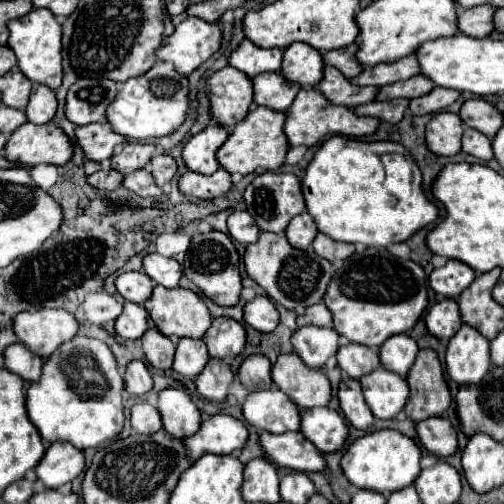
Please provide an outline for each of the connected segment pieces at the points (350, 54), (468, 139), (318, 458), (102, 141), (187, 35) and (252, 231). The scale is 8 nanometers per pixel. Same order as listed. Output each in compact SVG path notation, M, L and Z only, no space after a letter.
M359 42L347 46L347 48L339 48L339 50L331 50L331 52L325 52L323 54L323 60L325 64L331 64L335 66L337 70L341 70L347 78L355 78L357 74L361 74L361 64L357 62L355 54L359 50Z
M465 128L463 134L463 152L479 158L479 160L491 160L493 152L491 152L491 140L487 136L483 136L481 132L473 130L473 128Z
M301 432L285 434L259 434L259 446L265 456L281 468L291 468L297 472L321 472L325 468L323 454L301 436Z
M109 122L103 124L87 124L87 126L79 126L75 130L77 134L77 142L83 148L85 156L89 160L95 162L105 162L113 156L115 148L125 144L125 136L117 134Z
M187 16L175 26L175 32L163 38L157 50L159 60L167 60L181 74L191 74L209 60L223 42L223 30L217 22Z
M243 210L243 212L233 212L227 220L229 226L229 234L233 240L237 240L239 244L253 244L259 238L259 230L257 224L253 222L253 218Z

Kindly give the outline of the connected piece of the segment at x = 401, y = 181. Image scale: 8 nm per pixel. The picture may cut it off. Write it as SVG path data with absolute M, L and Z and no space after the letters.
M331 136L325 140L309 162L301 180L301 192L307 212L313 216L319 232L329 234L337 242L361 242L387 246L391 242L405 242L419 228L437 218L437 206L427 200L421 190L421 170L413 156L397 142L363 142L349 136Z

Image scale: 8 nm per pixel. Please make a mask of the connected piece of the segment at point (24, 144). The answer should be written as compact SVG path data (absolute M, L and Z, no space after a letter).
M55 120L41 126L25 122L7 140L5 158L25 166L63 166L73 158L73 144Z

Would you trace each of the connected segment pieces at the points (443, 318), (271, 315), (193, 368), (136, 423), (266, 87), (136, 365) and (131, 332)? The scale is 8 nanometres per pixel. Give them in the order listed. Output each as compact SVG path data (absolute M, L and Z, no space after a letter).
M441 300L435 306L429 308L425 316L425 324L431 336L435 338L451 338L459 328L461 328L461 318L459 318L459 308L455 300Z
M257 296L243 308L245 322L259 332L273 332L279 326L279 312L267 296Z
M181 338L177 344L173 370L179 372L181 376L195 378L203 370L207 360L209 360L209 354L207 354L207 346L203 340Z
M139 402L131 408L131 426L139 434L155 434L161 430L161 416L151 404Z
M265 72L253 78L253 88L255 104L285 112L295 100L301 86L297 86L297 82L285 80L285 76L281 76L279 72Z
M133 360L133 362L127 364L123 382L125 382L125 390L129 394L135 394L135 396L141 396L141 394L145 394L153 388L151 374L149 374L147 366L141 360Z
M125 302L123 312L115 322L115 332L125 340L133 340L141 338L149 328L153 328L153 320L149 318L147 310L141 304Z

